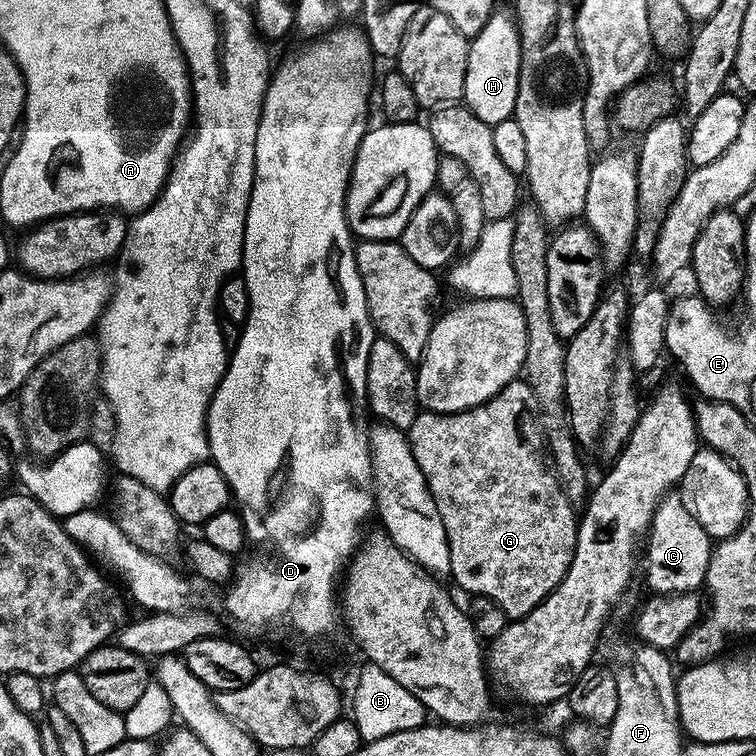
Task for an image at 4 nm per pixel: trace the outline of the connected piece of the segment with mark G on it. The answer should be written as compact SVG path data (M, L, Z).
M515 382L506 386L488 404L480 405L468 412L445 416L442 413L421 411L407 433L408 440L412 444L414 458L417 459L418 466L422 468L422 472L429 482L430 493L434 496L439 513L442 514L442 521L445 522L446 538L450 550L450 566L452 567L451 579L456 579L469 592L469 597L485 596L498 602L498 606L502 606L502 610L506 610L509 621L523 619L555 594L560 583L567 577L576 548L578 514L575 514L577 511L574 509L574 505L566 498L560 480L550 463L550 453L544 430L545 419L532 387L527 382Z

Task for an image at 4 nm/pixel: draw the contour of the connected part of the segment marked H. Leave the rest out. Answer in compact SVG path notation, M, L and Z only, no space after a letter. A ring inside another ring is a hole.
M497 11L486 30L471 41L468 50L463 103L482 122L493 126L515 117L520 89L520 29L517 21L509 13L508 16Z

